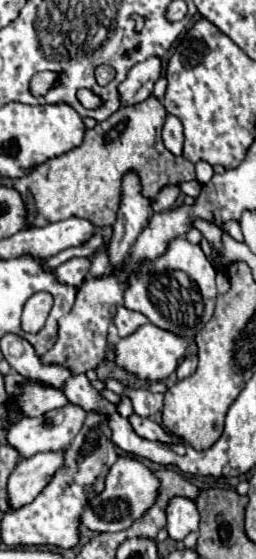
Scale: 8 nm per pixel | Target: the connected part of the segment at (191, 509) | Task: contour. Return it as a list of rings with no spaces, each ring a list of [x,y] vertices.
[[[171,497],[167,503],[167,531],[175,541],[183,541],[187,533],[197,531],[199,511],[195,501],[187,497]]]

